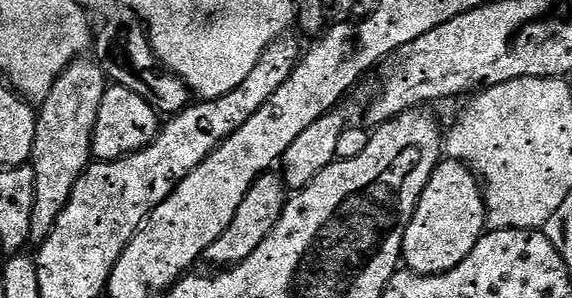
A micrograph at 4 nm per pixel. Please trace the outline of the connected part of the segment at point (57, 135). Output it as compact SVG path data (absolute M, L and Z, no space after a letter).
M87 58L74 59L57 77L57 81L53 81L53 89L49 89L37 107L33 153L29 164L35 178L31 222L31 243L35 245L43 243L49 233L53 233L53 225L57 225L57 217L61 217L73 193L73 185L77 185L93 162L93 133L109 80L102 66L94 58Z

